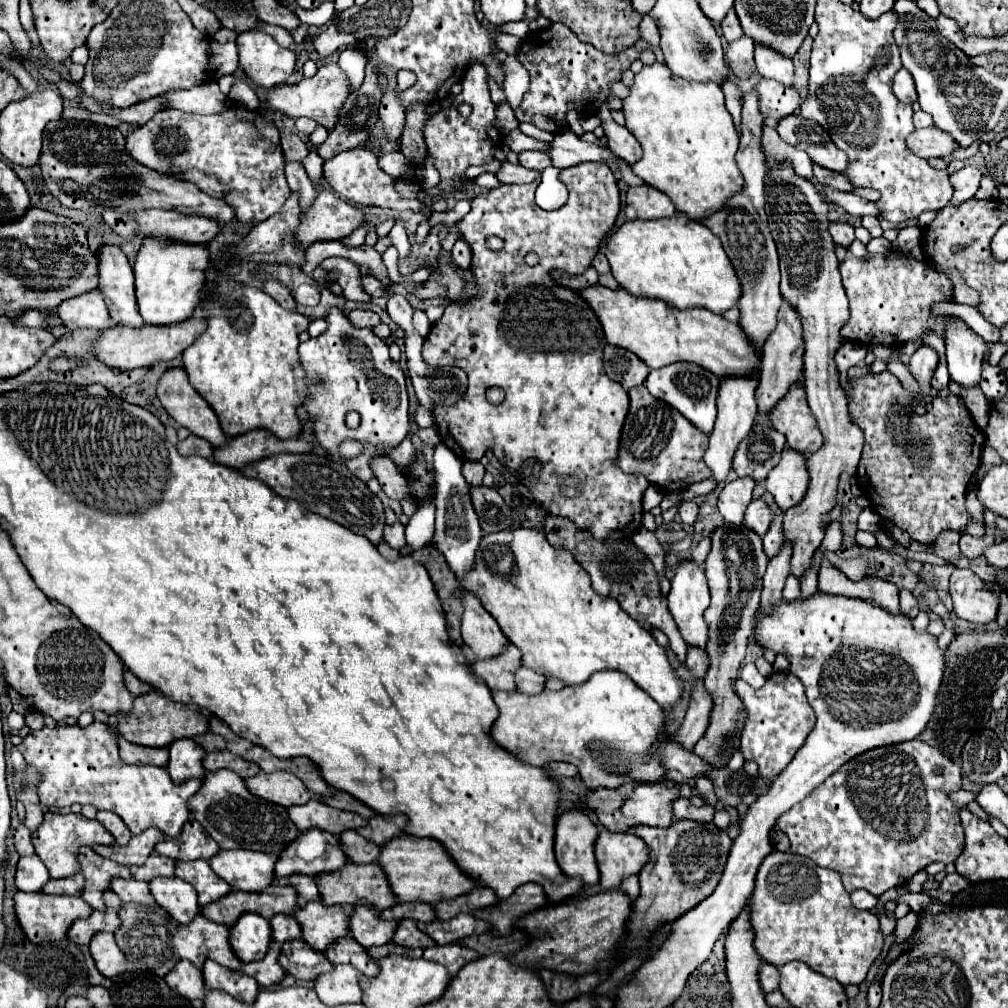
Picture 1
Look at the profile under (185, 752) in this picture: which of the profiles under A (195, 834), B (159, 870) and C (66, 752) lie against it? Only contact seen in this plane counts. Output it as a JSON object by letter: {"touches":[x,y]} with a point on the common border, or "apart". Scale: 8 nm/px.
{"A":"apart","B":"apart","C":{"touches":[180,782]}}

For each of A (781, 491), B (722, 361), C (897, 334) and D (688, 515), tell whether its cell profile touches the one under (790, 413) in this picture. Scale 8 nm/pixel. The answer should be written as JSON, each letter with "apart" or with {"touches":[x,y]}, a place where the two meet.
{"A":{"touches":[796,450]},"B":"apart","C":"apart","D":"apart"}

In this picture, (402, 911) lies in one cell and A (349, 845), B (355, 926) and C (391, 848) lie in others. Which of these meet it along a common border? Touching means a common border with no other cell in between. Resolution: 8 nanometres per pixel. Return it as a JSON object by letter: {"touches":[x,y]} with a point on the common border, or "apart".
{"A":"apart","B":{"touches":[386,919]},"C":{"touches":[415,901]}}

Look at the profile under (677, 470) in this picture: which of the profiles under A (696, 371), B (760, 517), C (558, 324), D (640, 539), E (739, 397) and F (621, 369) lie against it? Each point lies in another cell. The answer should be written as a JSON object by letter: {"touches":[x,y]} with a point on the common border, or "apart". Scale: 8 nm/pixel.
{"A":{"touches":[676,409]},"B":"apart","C":{"touches":[619,443]},"D":"apart","E":{"touches":[704,460]},"F":{"touches":[636,386]}}

